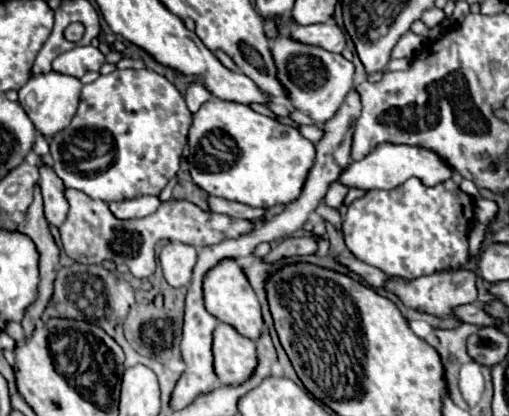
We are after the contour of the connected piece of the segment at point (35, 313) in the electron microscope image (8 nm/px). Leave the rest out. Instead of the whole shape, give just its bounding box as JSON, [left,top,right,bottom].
[18,184,60,338]

